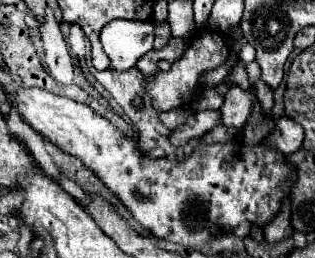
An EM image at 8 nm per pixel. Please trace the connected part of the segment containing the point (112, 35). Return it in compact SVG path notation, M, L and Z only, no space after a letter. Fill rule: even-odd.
M113 19L101 31L101 43L111 59L111 69L127 71L153 49L153 23Z

